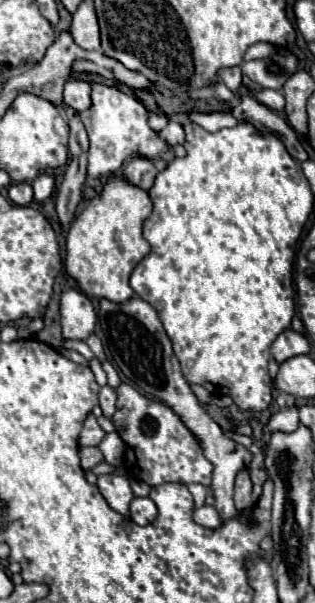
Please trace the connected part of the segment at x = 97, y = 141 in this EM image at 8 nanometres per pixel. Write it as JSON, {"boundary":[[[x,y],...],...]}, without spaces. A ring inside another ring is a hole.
{"boundary":[[[93,83],[91,87],[93,87],[93,93],[91,93],[93,105],[89,109],[87,121],[83,123],[91,137],[89,167],[87,167],[89,177],[111,175],[111,173],[119,171],[123,167],[125,159],[129,159],[133,155],[141,155],[147,159],[165,159],[165,161],[171,161],[175,157],[171,153],[169,145],[159,139],[159,133],[155,133],[147,125],[147,109],[143,107],[143,103],[137,97],[125,95],[117,87],[107,87],[107,85],[99,85],[99,83]]]}

